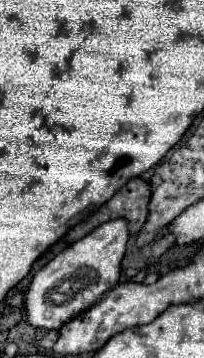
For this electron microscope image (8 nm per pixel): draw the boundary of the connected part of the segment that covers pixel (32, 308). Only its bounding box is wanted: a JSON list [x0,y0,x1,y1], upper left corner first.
[26,218,130,328]

